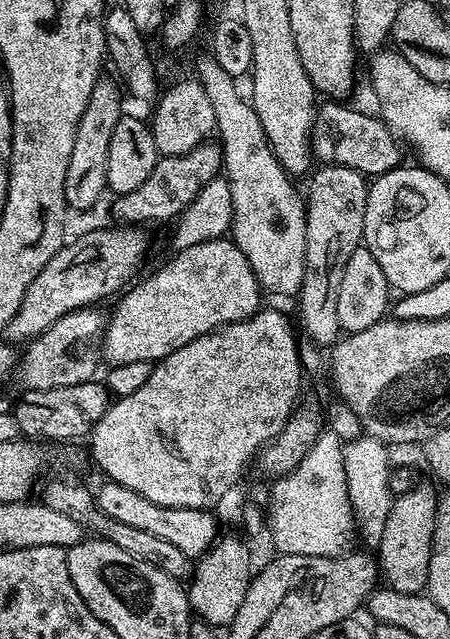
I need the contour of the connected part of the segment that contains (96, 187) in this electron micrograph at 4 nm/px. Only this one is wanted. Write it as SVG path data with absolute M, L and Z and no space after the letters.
M99 81L95 84L85 113L77 125L73 141L73 153L69 157L67 176L65 177L65 197L72 212L87 211L107 191L107 157L109 155L109 137L113 137L113 125L117 125L121 108L119 93L111 83Z

